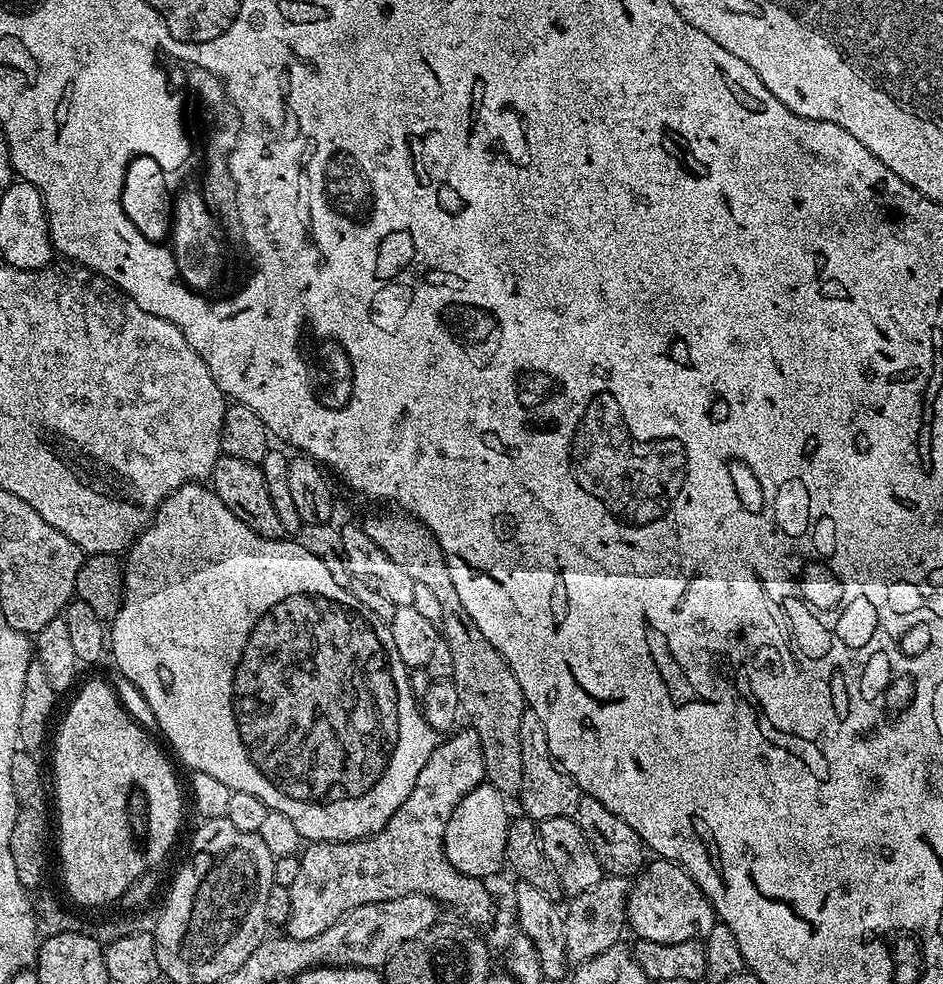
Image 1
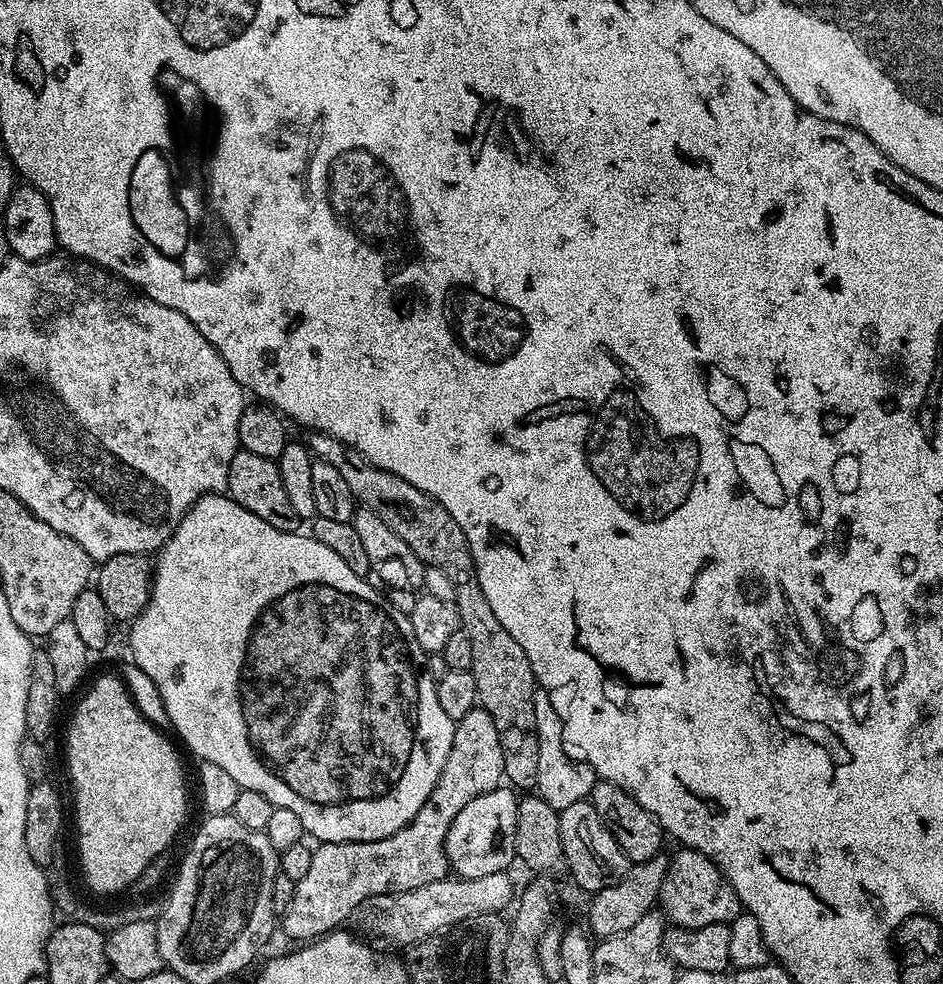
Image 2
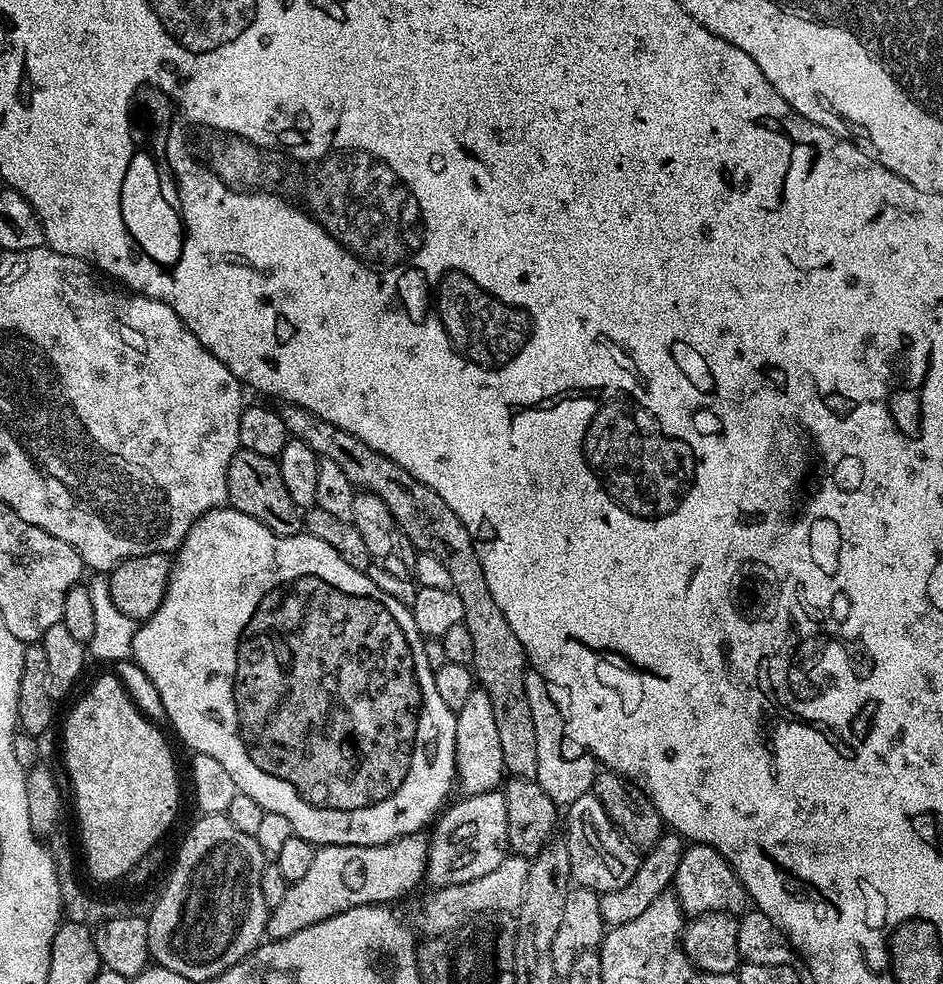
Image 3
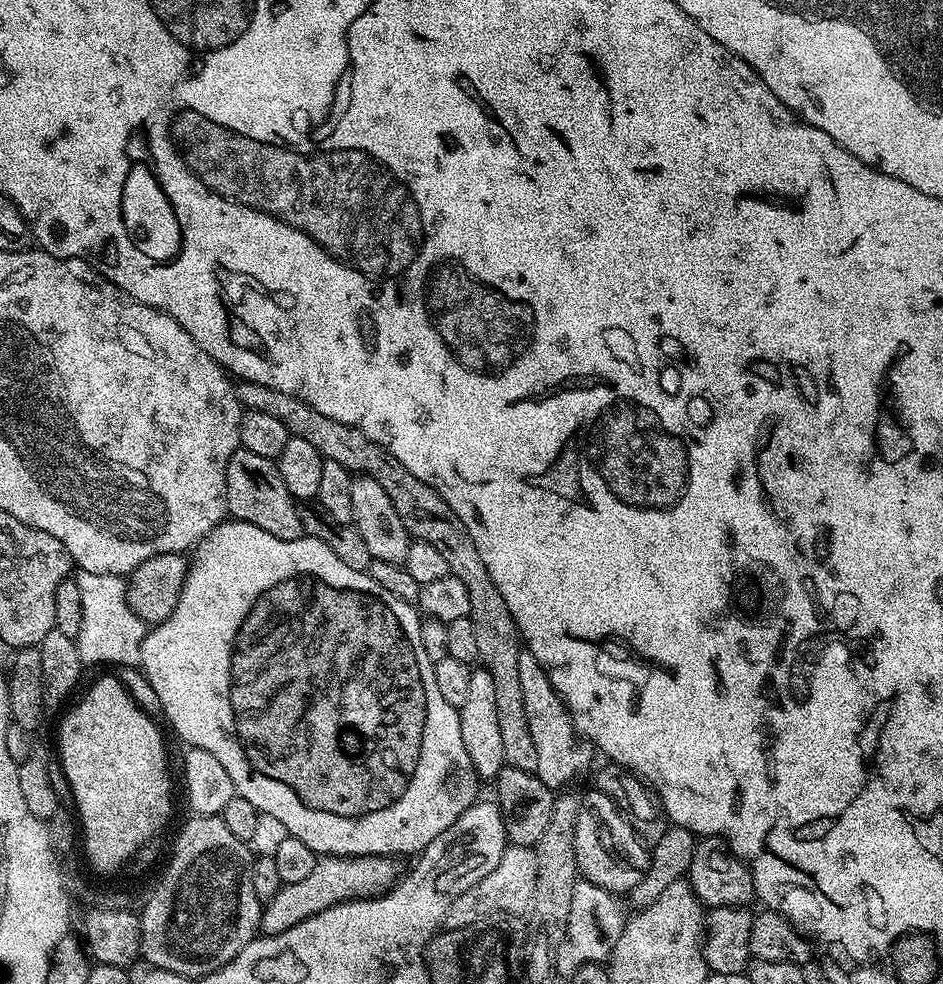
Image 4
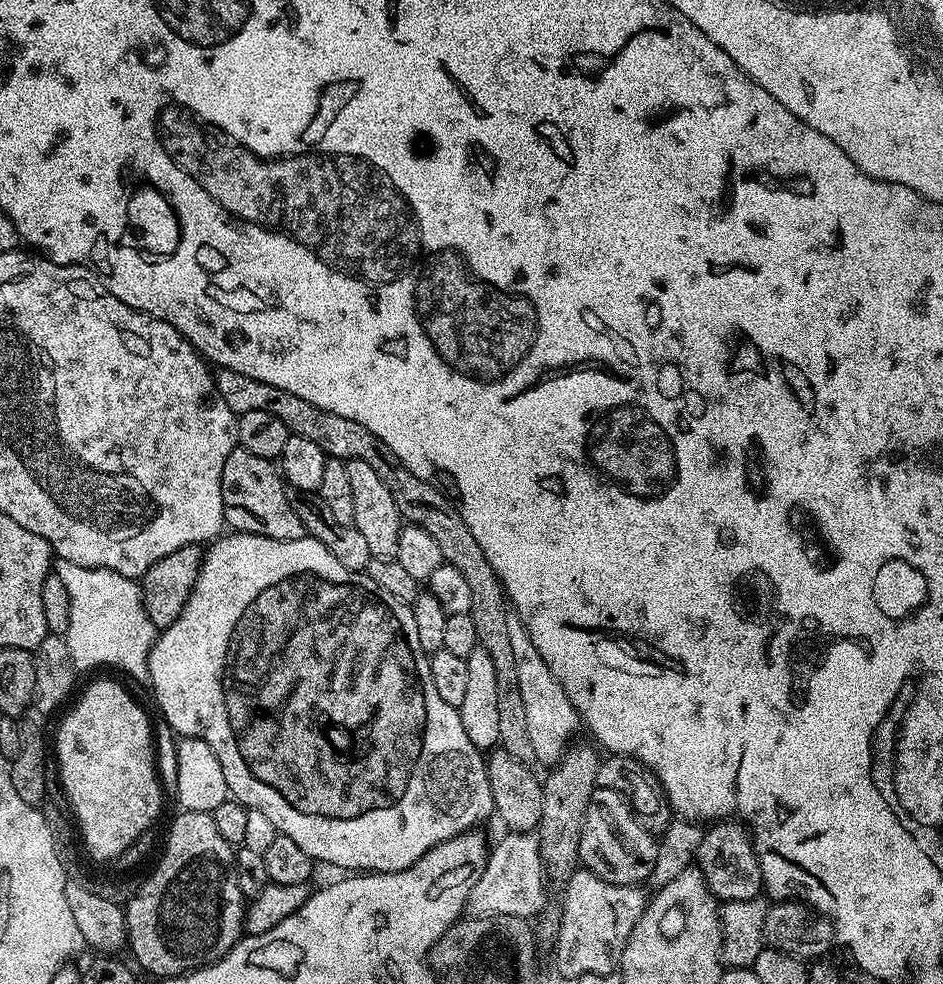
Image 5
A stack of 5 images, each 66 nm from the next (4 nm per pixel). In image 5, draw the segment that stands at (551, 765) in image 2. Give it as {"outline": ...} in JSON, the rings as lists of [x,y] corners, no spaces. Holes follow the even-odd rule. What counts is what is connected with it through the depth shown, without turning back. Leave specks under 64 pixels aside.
{"outline":[[[510,614],[506,618],[506,626],[510,647],[514,650],[514,671],[518,674],[518,694],[522,694],[522,707],[526,710],[526,726],[530,733],[530,743],[534,745],[536,764],[540,766],[557,764],[573,743],[572,735],[575,734],[576,727],[578,729],[581,727],[581,718],[570,702],[562,682],[554,678],[554,670],[546,666],[534,642],[530,642],[530,634],[519,616]]]}

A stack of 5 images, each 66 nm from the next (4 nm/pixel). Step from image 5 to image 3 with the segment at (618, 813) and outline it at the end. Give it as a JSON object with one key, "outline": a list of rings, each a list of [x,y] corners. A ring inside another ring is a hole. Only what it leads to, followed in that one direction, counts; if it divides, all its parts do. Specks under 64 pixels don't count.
{"outline":[[[592,792],[582,794],[582,798],[567,805],[566,812],[569,812],[566,843],[570,854],[573,881],[579,887],[589,888],[597,894],[622,890],[622,886],[626,886],[626,882],[630,882],[630,878],[634,878],[634,874],[640,869],[641,857],[637,849],[628,843],[623,832],[608,818],[600,800]],[[600,824],[604,824],[604,848],[596,837]]]}

